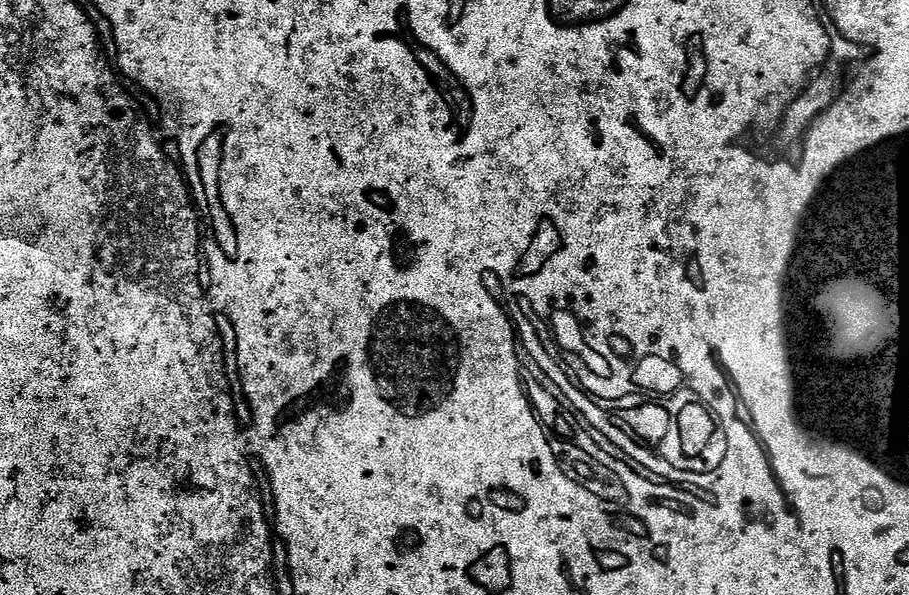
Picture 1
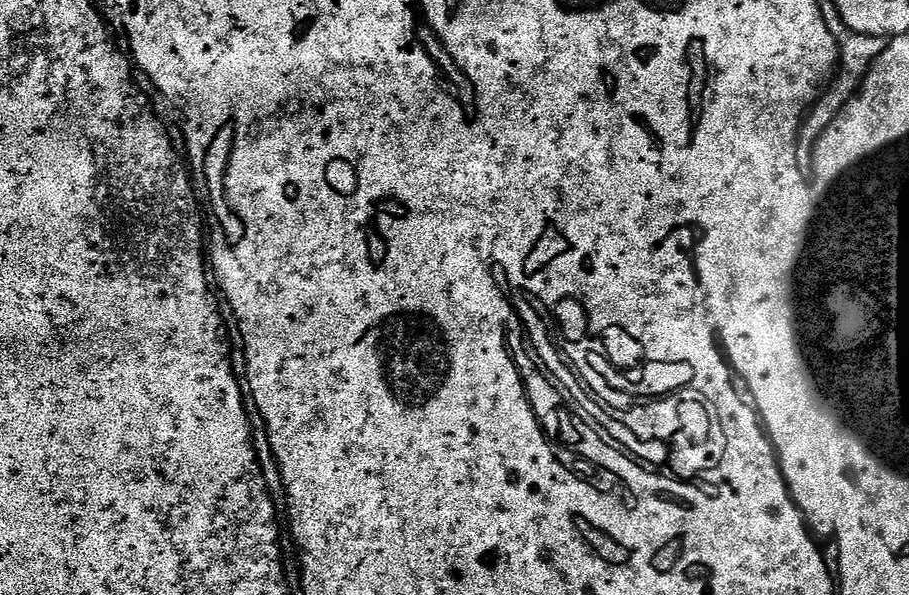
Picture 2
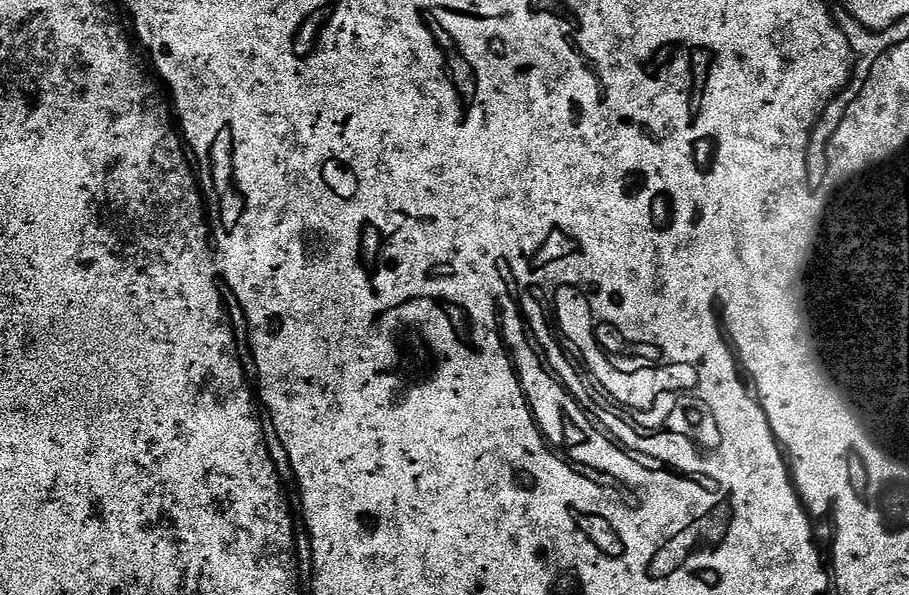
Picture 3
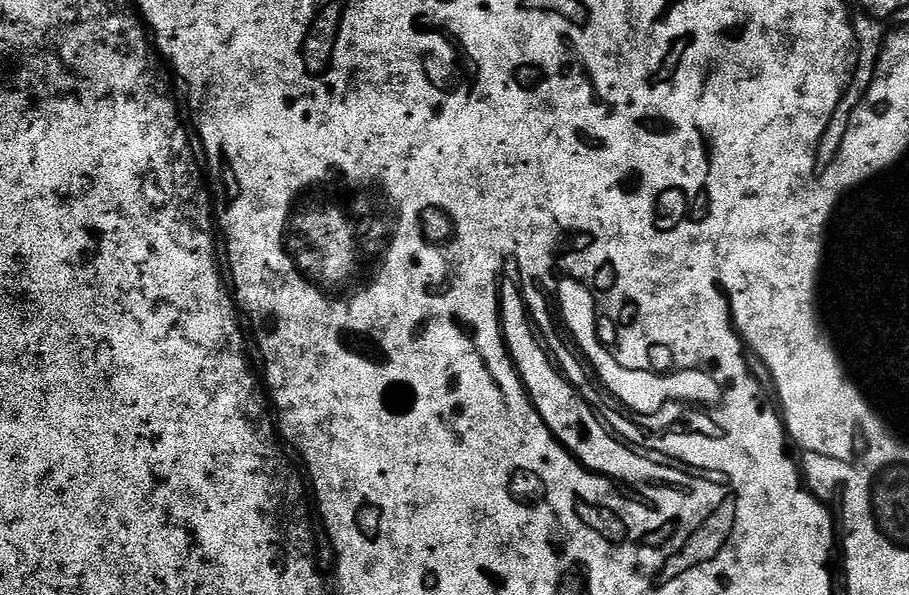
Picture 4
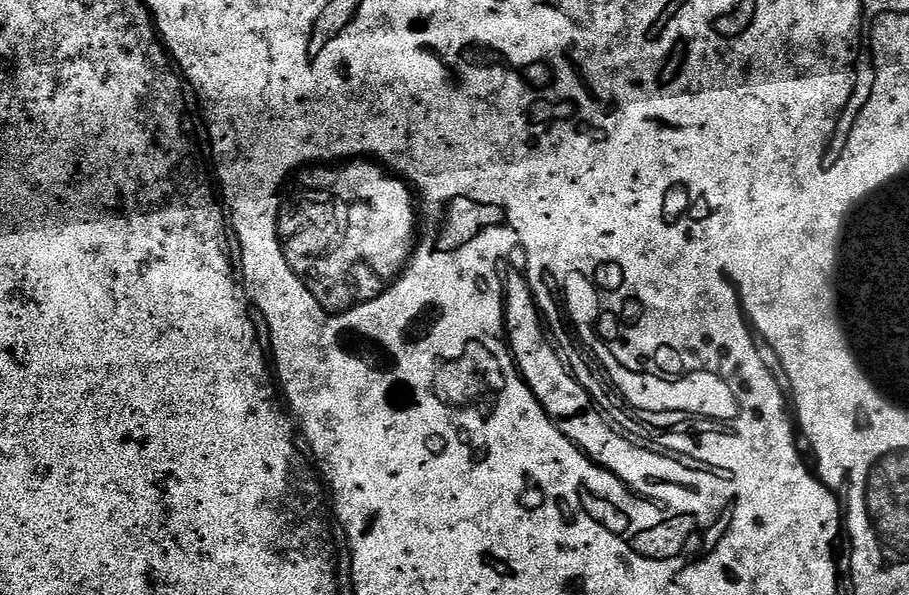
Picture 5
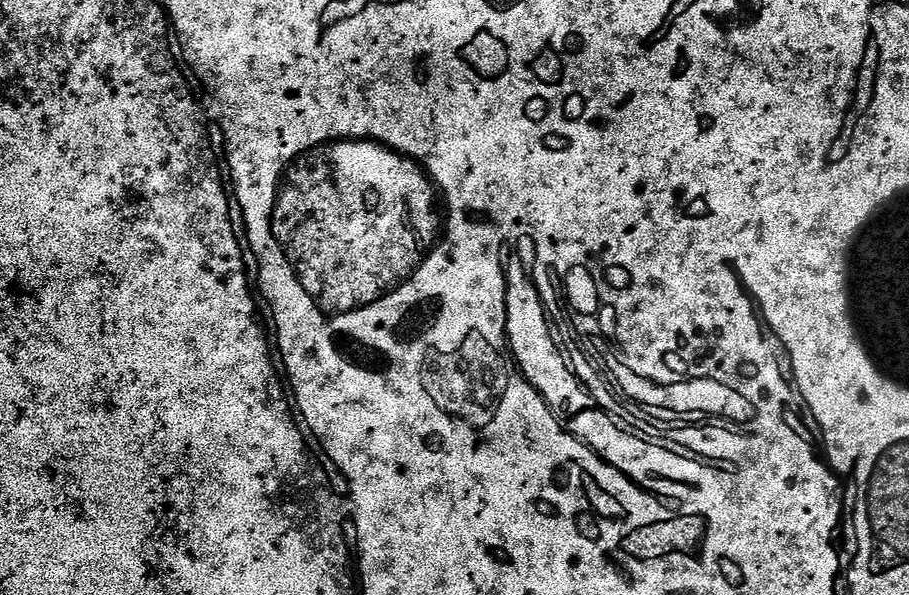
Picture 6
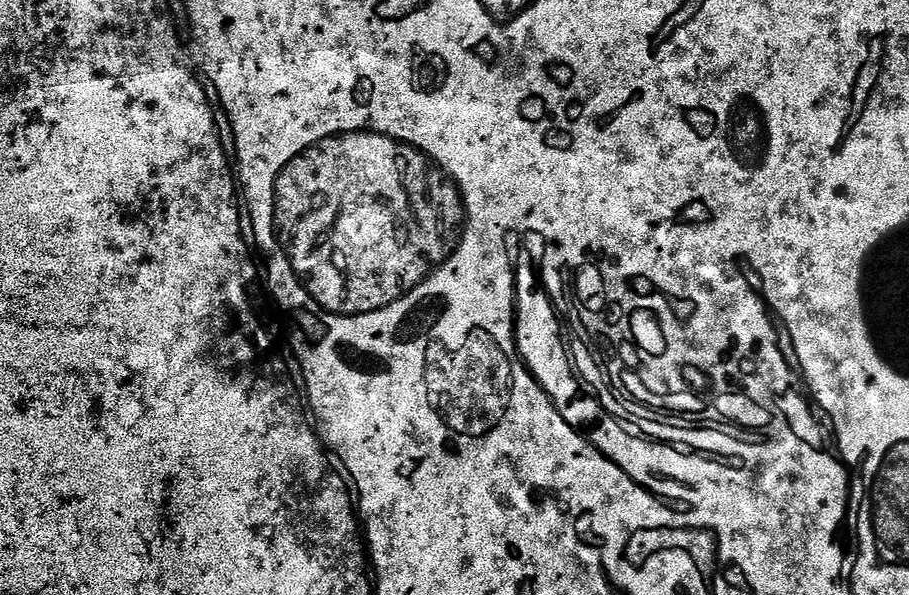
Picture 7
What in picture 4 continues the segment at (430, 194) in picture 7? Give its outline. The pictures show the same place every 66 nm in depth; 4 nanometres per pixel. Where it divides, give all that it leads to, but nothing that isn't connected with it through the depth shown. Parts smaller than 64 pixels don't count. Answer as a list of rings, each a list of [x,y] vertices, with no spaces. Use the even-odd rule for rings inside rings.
[[[324,176],[324,180],[312,180],[312,184],[304,184],[296,196],[292,196],[292,204],[288,204],[288,216],[284,216],[284,228],[280,228],[280,252],[284,252],[288,264],[292,264],[292,272],[312,288],[312,292],[320,292],[328,304],[348,304],[348,300],[356,300],[363,292],[368,292],[368,288],[376,285],[376,280],[380,280],[380,272],[384,272],[384,260],[388,260],[388,252],[392,252],[392,244],[396,241],[396,228],[400,228],[400,215],[402,205],[384,184],[379,184],[377,180],[348,180],[348,176]]]

